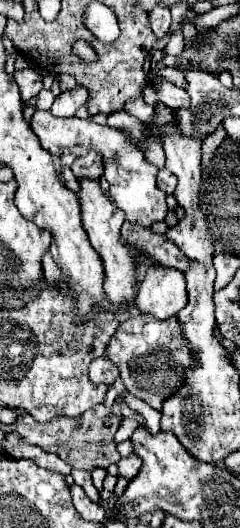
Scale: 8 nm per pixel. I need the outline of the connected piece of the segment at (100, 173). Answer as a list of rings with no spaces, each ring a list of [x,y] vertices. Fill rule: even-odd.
[[[92,150],[84,156],[78,156],[72,164],[72,172],[74,172],[76,178],[90,178],[90,180],[100,182],[102,190],[108,192],[108,186],[106,186],[106,180],[104,180],[104,162],[102,162],[100,152]]]

